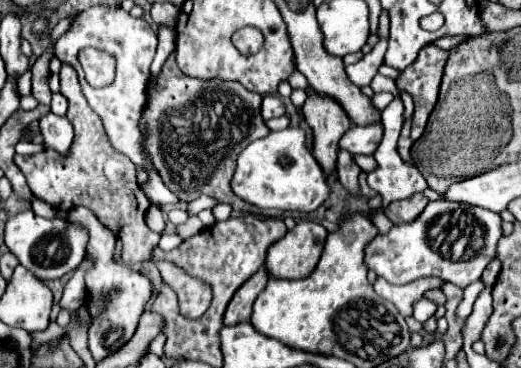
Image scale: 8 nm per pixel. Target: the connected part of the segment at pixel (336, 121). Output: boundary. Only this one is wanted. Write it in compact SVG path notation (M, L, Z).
M321 93L307 95L307 101L303 105L303 117L313 129L313 155L323 171L331 175L337 165L339 139L351 127L351 119L335 99Z

